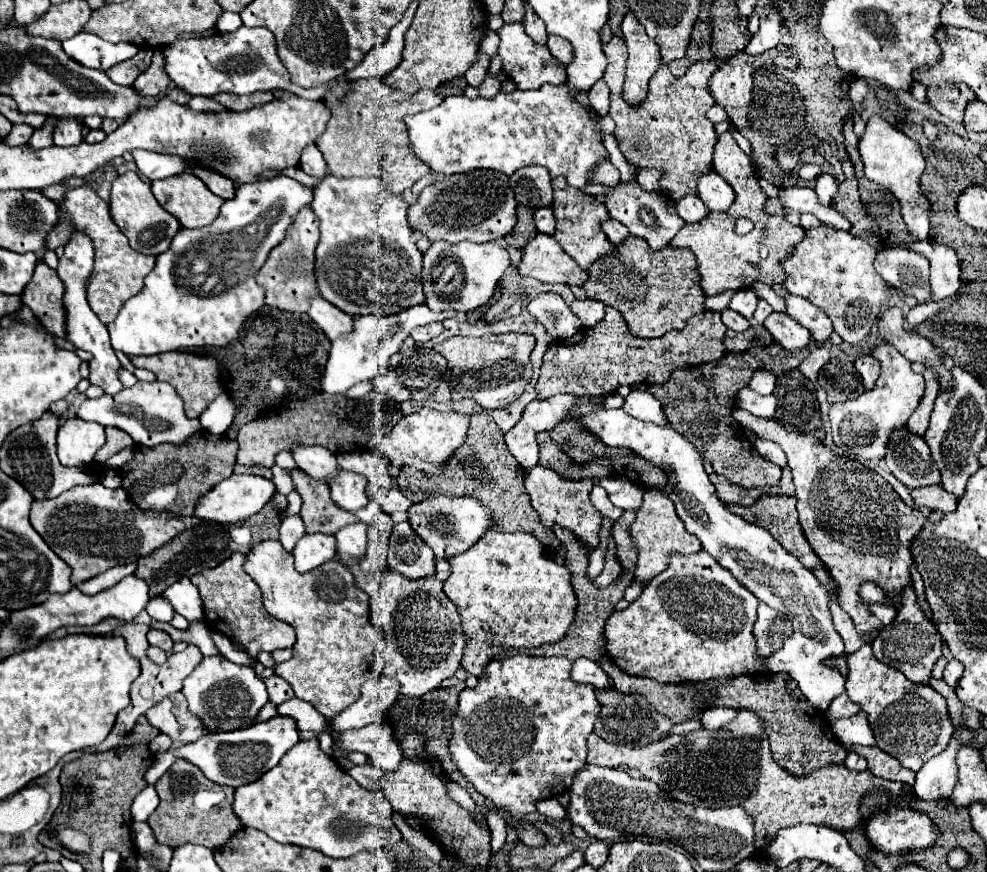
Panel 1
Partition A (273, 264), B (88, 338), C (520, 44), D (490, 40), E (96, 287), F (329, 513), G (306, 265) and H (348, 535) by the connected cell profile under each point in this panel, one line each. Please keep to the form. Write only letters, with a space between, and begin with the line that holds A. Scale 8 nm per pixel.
A G
B
C
D
E
F
H

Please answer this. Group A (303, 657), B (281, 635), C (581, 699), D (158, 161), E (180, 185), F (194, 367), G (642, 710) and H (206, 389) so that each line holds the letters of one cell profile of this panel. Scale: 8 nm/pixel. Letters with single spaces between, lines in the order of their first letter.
A
B
C
D
E
F H
G

